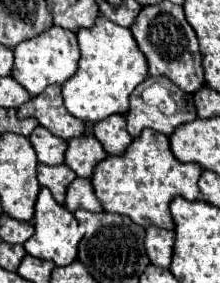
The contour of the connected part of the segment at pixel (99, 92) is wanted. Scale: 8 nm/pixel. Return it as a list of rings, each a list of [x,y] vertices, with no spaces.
[[[99,16],[91,28],[81,28],[77,32],[77,42],[81,48],[79,68],[75,76],[61,86],[65,108],[73,116],[89,122],[99,122],[111,114],[125,114],[129,108],[129,94],[147,78],[147,60],[137,48],[131,30]]]

